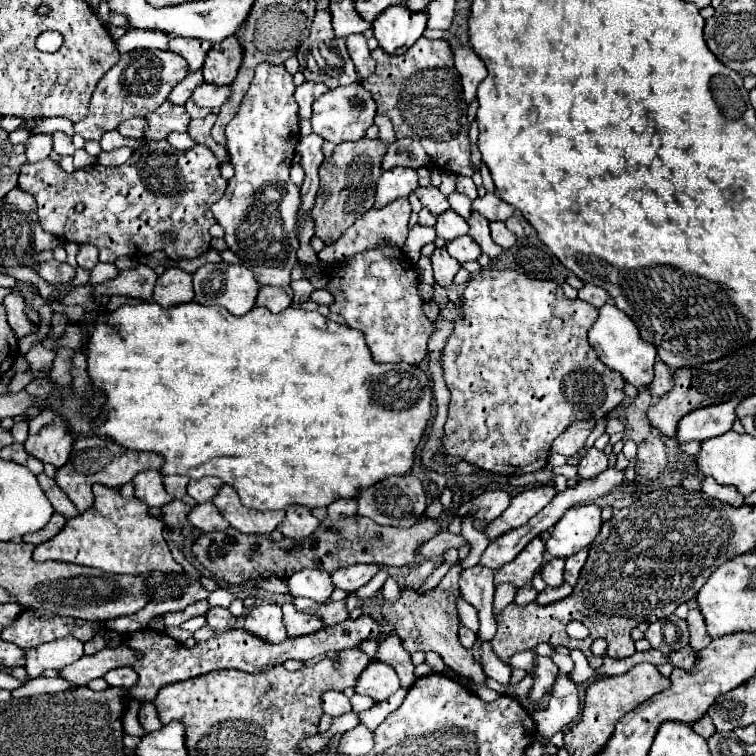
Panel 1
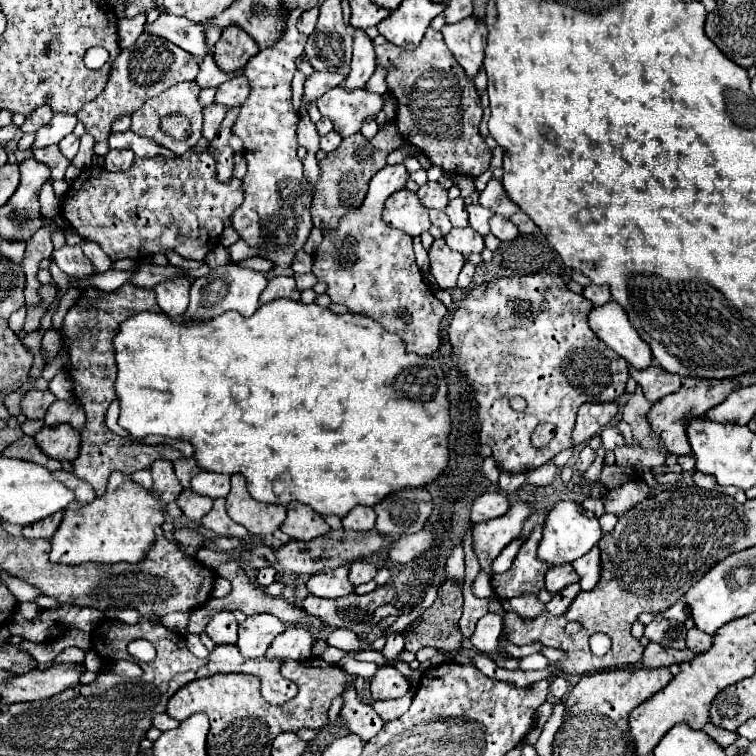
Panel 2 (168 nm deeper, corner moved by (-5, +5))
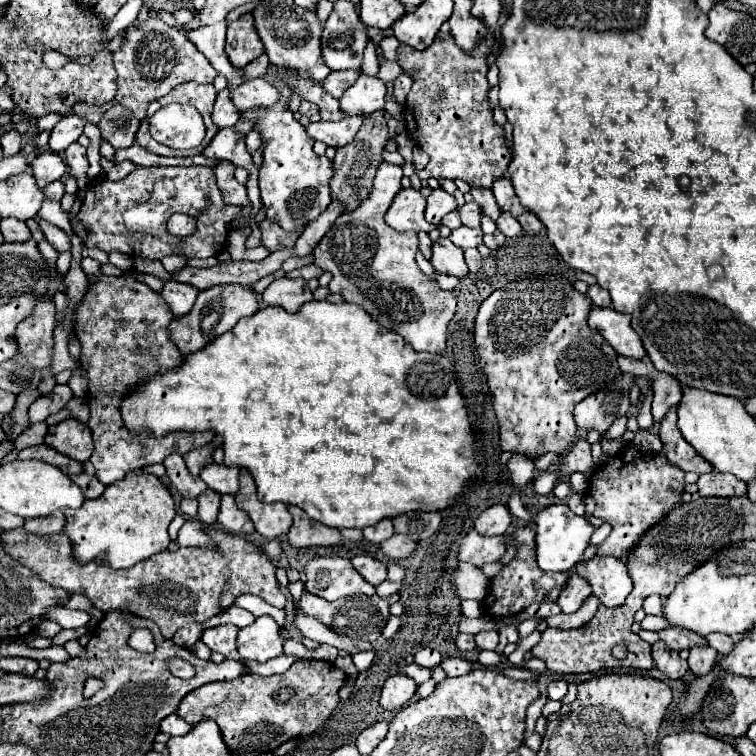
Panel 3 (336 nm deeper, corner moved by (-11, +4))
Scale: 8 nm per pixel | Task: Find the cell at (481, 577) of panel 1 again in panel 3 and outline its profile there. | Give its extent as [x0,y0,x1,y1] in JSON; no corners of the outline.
[459,530,505,566]

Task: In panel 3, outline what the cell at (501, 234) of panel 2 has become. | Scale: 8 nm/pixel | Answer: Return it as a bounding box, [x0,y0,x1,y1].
[497,212,521,238]

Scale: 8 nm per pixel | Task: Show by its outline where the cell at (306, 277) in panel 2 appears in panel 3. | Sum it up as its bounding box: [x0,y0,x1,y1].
[287,264,323,282]

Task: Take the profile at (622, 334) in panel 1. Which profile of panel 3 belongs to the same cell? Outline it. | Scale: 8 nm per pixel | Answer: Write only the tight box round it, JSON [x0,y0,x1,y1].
[587,308,645,358]

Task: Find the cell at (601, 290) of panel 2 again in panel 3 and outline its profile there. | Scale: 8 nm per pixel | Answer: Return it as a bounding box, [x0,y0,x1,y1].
[587,284,613,308]

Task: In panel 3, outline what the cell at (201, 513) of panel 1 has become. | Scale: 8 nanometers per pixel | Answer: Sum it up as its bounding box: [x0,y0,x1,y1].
[217,496,255,536]

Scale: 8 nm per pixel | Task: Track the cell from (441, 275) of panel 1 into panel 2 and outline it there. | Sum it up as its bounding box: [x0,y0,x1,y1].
[429,239,463,289]

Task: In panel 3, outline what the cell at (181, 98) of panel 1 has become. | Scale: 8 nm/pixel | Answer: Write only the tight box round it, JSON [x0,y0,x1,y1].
[243,54,269,80]

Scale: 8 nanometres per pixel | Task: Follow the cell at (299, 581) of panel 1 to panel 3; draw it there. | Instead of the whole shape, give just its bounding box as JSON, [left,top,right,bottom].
[305,558,375,600]

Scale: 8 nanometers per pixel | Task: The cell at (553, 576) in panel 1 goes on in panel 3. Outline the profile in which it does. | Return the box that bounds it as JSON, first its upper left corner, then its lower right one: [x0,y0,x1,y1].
[557,572,591,614]

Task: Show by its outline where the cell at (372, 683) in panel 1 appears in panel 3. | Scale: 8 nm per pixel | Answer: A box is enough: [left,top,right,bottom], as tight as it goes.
[379,674,417,710]

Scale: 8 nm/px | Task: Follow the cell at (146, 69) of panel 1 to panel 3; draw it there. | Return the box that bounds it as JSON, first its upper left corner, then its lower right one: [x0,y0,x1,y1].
[71,20,217,124]

